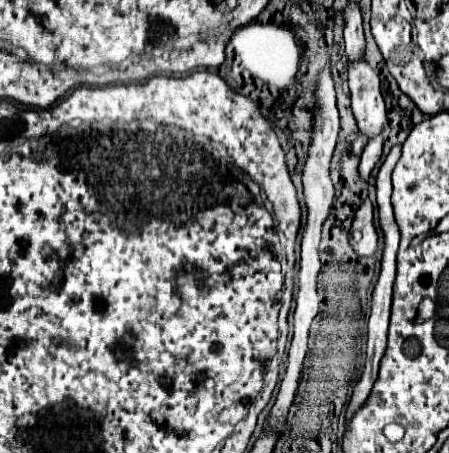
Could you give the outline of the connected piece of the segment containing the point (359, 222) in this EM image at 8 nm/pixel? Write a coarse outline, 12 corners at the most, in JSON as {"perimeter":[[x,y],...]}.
{"perimeter":[[367,198],[355,214],[351,246],[359,256],[373,256],[379,234],[373,204]]}

